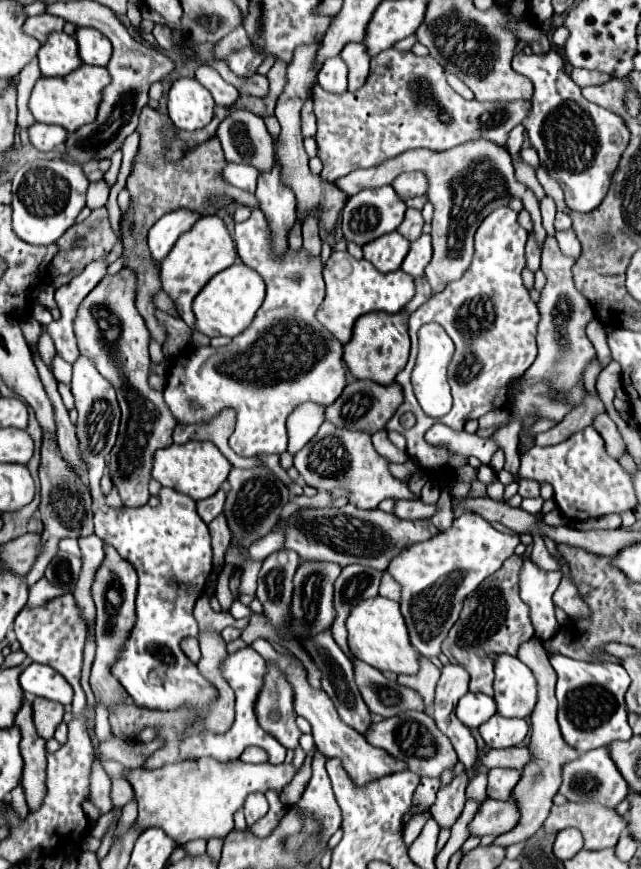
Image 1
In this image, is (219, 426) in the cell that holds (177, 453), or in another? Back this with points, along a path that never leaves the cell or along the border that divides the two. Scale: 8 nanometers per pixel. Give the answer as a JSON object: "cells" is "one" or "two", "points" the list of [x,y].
{"cells":"two","points":[[174,443],[186,444],[191,440],[212,442],[232,464],[232,467]]}

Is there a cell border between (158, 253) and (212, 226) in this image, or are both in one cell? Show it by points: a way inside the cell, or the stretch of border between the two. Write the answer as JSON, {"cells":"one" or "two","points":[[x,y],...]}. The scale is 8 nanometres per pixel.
{"cells":"two","points":[[160,263],[169,254],[175,242],[185,232],[191,230],[203,218],[205,213]]}

